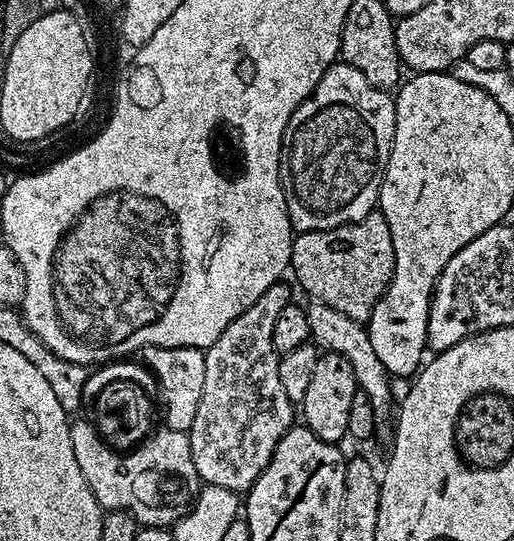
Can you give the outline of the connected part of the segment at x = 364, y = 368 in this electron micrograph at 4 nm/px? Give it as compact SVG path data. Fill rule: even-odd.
M313 300L306 307L306 316L308 317L308 325L311 336L311 342L321 352L335 352L337 355L348 358L348 363L352 366L352 371L356 375L359 390L362 390L369 397L370 404L373 406L375 417L375 438L386 439L393 438L394 423L391 419L393 412L393 402L391 376L388 375L388 367L382 360L381 355L376 353L373 336L369 330L361 323L348 317L339 310Z

